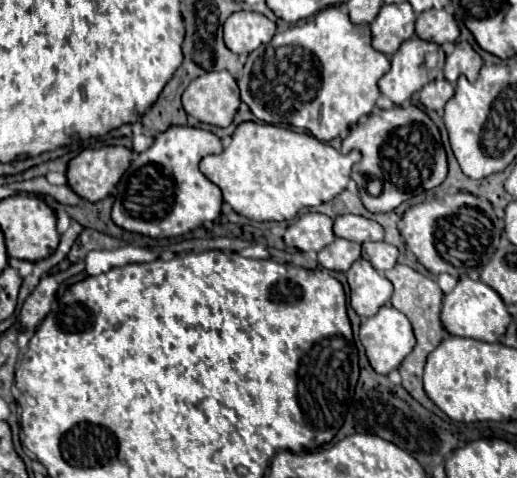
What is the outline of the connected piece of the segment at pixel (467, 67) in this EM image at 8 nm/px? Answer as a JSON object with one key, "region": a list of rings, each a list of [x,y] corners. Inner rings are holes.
{"region":[[[458,43],[452,55],[446,57],[444,75],[450,83],[454,83],[460,75],[466,75],[468,81],[474,81],[478,77],[480,67],[482,67],[482,57],[468,43]]]}

